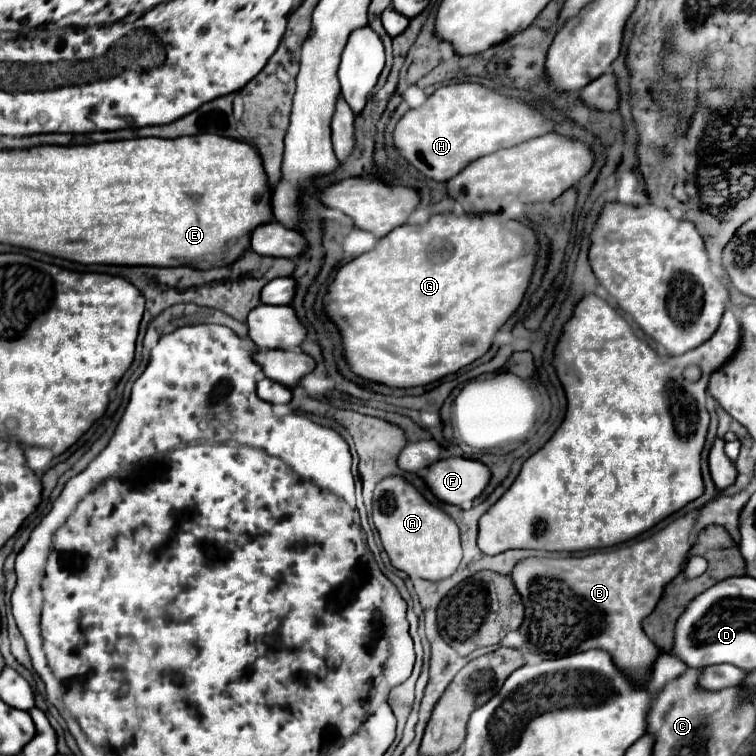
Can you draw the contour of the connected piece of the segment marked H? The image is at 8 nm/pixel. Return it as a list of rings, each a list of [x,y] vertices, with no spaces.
[[[455,83],[437,89],[421,107],[407,111],[393,129],[393,145],[423,177],[449,181],[467,163],[549,133],[553,123],[529,101],[511,99],[477,83]]]

